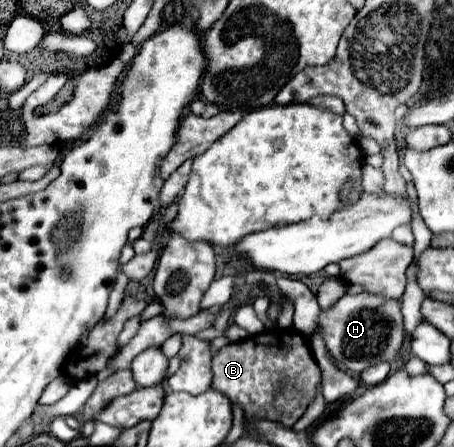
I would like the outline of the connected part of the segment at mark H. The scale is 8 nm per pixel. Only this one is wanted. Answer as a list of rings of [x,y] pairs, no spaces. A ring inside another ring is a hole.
[[[361,291],[357,295],[347,293],[329,311],[321,311],[315,331],[321,331],[329,353],[351,373],[361,373],[367,367],[365,361],[369,361],[369,365],[381,361],[393,363],[399,359],[405,333],[401,301],[371,291]]]

